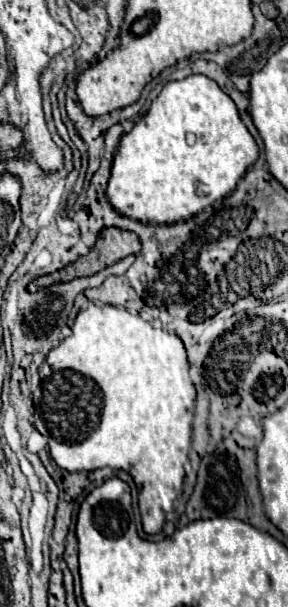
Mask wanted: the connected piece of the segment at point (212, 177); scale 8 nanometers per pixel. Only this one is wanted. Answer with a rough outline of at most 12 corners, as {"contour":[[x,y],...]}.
{"contour":[[206,75],[122,135],[106,195],[144,223],[226,197],[258,145]]}

